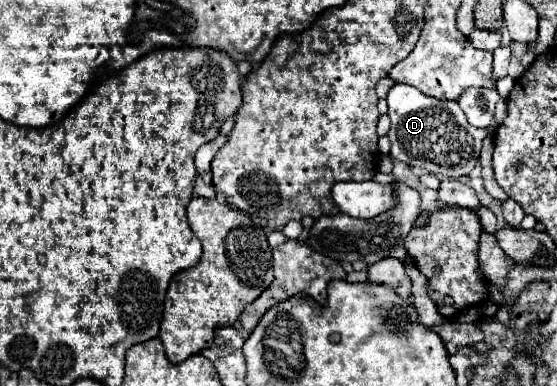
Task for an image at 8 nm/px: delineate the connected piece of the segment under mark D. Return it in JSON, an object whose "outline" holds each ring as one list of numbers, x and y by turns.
{"outline":[[394,84,386,96,386,102,388,102,388,116,392,120,388,130,390,156,408,166,420,166,426,168,428,172,442,174,448,178,464,176,476,166,482,140,486,136,492,136,506,116,506,100,502,98,496,106,494,126,486,130,474,128,468,124,458,102,430,98,408,84]]}

